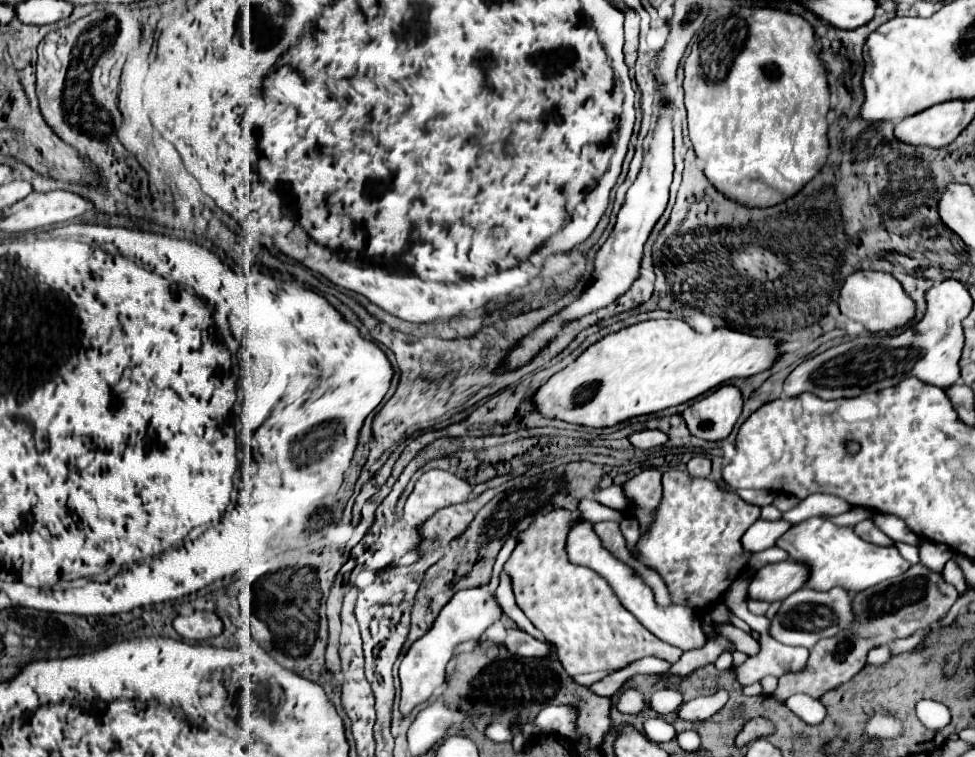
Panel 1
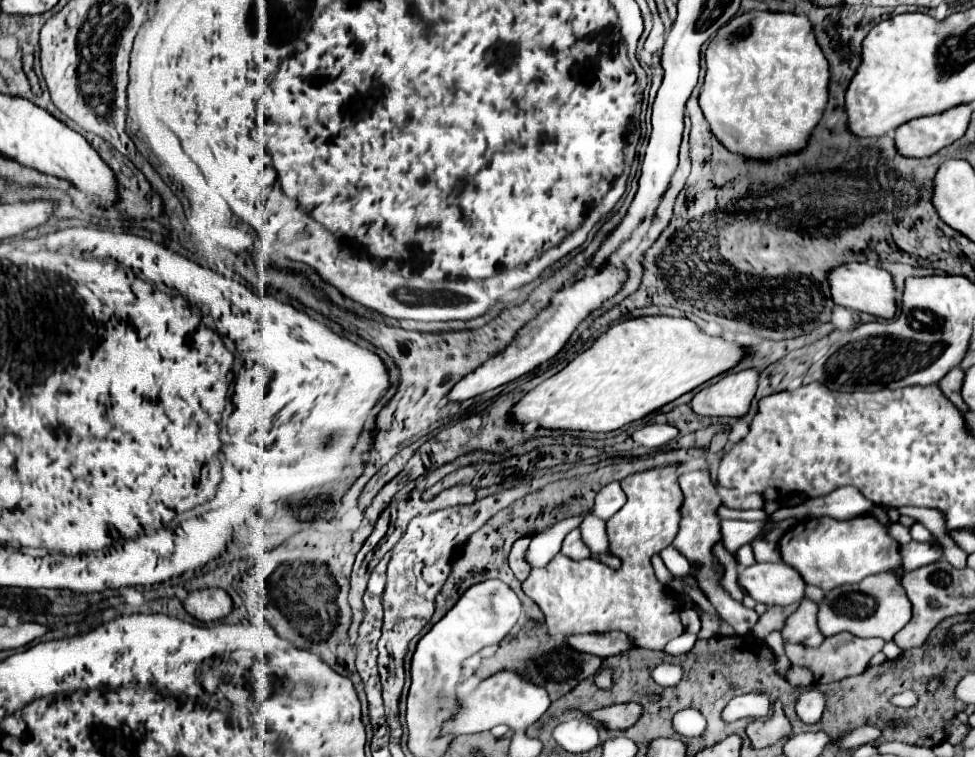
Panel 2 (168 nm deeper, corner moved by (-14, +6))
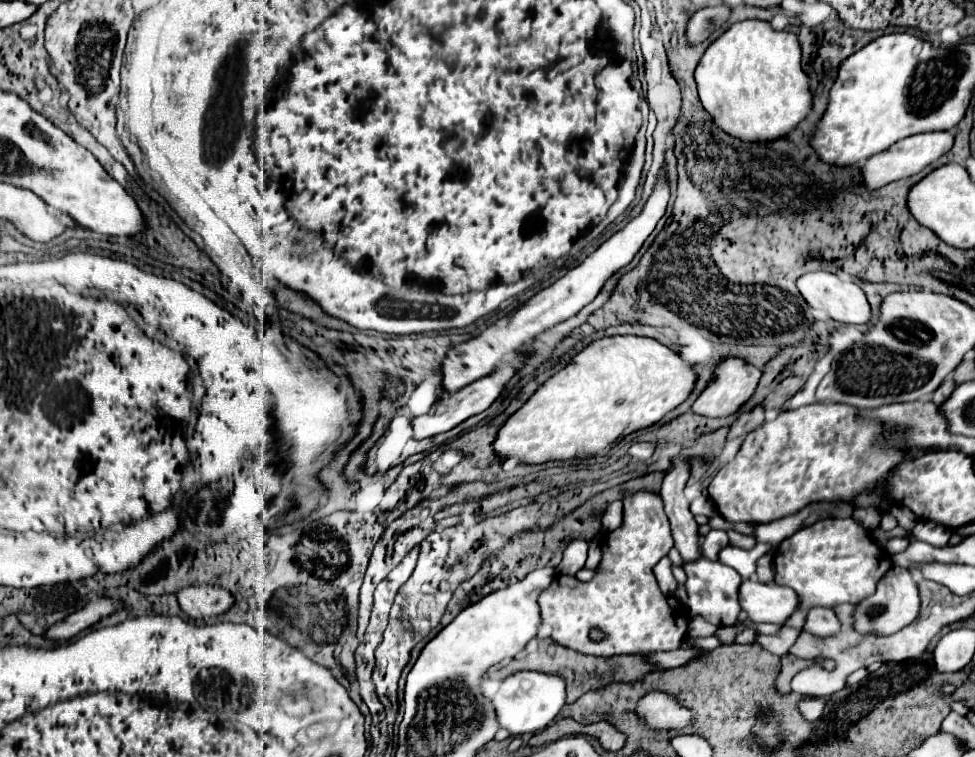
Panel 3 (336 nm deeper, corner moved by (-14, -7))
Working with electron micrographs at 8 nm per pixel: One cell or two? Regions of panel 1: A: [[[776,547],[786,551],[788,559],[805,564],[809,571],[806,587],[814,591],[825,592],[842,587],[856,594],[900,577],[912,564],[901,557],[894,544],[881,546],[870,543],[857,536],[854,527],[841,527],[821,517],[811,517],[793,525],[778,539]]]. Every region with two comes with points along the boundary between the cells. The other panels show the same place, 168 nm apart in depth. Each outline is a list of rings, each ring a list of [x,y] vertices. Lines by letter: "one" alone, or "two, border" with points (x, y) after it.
A: one

